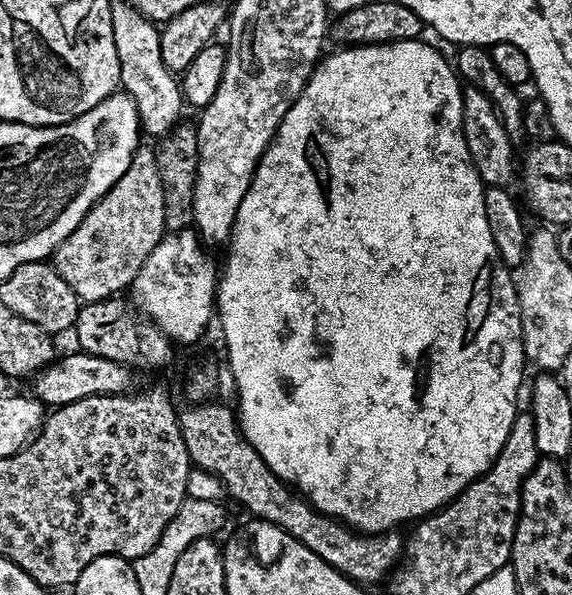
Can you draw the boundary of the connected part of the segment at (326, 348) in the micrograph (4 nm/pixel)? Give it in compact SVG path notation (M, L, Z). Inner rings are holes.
M425 39L416 41L388 41L386 45L355 45L352 47L337 47L334 53L326 52L317 62L317 68L309 77L309 82L303 87L301 97L287 111L283 123L273 136L273 144L266 149L253 181L249 185L247 195L241 206L237 208L237 218L233 224L233 235L228 242L229 262L223 265L223 276L219 281L219 321L225 332L225 349L229 352L229 369L233 372L233 381L237 384L237 423L241 433L259 451L263 463L271 467L271 471L280 481L292 487L304 497L318 513L325 513L340 521L342 525L362 535L376 535L396 530L397 525L416 523L431 513L437 512L447 502L455 500L475 479L484 475L497 462L503 443L507 443L507 435L513 429L513 421L517 418L517 392L521 389L521 376L527 370L525 348L521 342L521 308L517 298L518 286L512 277L510 266L503 263L499 251L495 247L495 239L491 239L491 223L487 223L485 210L485 190L481 176L473 165L473 160L467 147L467 139L463 131L463 85L459 74L449 61L437 49L432 49Z

